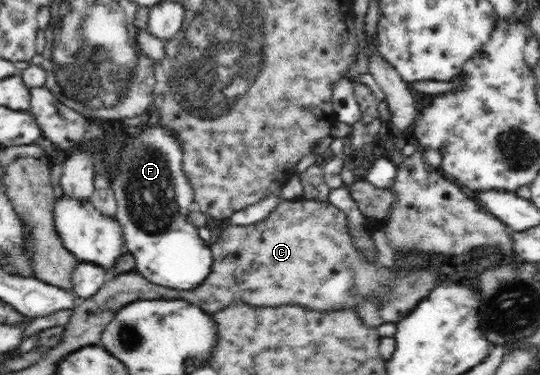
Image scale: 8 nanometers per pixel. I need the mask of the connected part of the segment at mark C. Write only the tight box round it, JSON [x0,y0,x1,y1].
[174,199,439,328]

